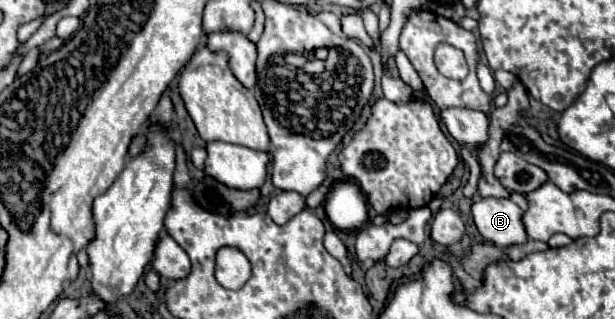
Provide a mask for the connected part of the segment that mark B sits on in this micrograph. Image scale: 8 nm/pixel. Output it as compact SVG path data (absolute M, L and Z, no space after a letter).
M478 199L472 217L480 235L496 247L512 247L528 241L522 209L510 199Z

